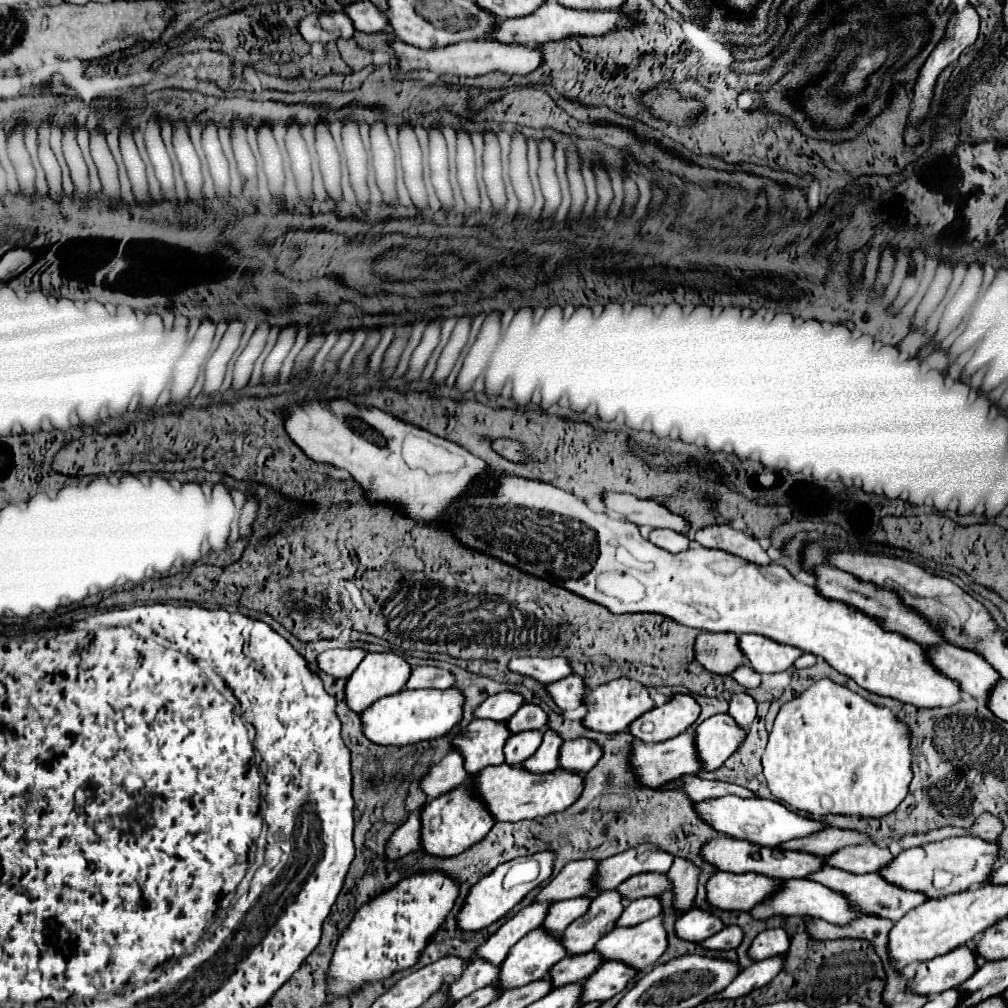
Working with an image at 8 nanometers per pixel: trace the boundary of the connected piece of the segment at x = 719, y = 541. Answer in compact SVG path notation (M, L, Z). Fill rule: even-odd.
M729 524L707 526L695 534L695 540L705 548L717 548L717 550L725 550L729 554L741 556L751 564L761 564L761 566L771 564L767 552L763 550L763 546L757 542L755 536L743 530L731 528Z

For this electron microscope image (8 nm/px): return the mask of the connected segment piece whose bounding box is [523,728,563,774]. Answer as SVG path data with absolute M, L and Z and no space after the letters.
M547 728L545 730L545 736L543 736L543 744L539 746L539 750L523 762L523 768L527 768L529 772L539 772L539 774L545 774L545 772L551 772L557 768L557 756L561 752L561 742L563 738Z

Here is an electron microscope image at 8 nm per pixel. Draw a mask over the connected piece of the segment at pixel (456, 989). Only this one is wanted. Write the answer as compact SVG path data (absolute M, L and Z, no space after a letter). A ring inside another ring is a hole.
M475 958L473 962L467 964L467 968L463 970L463 976L449 986L451 1000L457 1002L457 1000L469 996L471 992L475 992L479 988L497 982L499 972L501 972L499 966L495 966L483 958Z

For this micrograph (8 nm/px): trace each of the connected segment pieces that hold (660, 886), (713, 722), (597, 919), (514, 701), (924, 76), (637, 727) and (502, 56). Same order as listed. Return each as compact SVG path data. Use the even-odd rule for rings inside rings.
M649 872L641 876L631 876L617 890L621 890L621 894L627 896L627 900L633 900L633 898L643 898L643 896L659 896L661 892L669 888L671 888L671 882L667 874Z
M715 714L703 720L695 730L695 744L699 758L705 762L705 770L719 768L745 738L745 728L737 728L737 722L729 714Z
M617 890L601 892L601 896L597 896L589 906L589 912L577 918L561 934L561 942L567 948L567 954L583 954L593 950L595 940L615 928L615 922L621 916L623 908L625 898Z
M499 692L489 696L477 710L475 716L477 718L491 718L491 720L509 720L509 716L513 716L513 712L517 712L517 708L521 708L523 704L523 696L519 692Z
M967 4L963 10L953 10L953 12L951 12L943 38L939 40L939 44L937 44L937 46L933 48L933 52L929 54L929 58L927 58L927 62L925 62L925 66L921 68L921 74L919 74L919 78L917 78L917 86L915 86L917 100L915 100L915 104L913 104L913 108L911 108L911 114L909 114L909 126L907 126L907 130L905 130L905 144L915 146L915 144L921 142L919 132L917 132L917 124L919 124L919 120L923 120L923 118L927 116L927 112L929 112L929 102L931 102L929 98L931 98L931 94L933 94L933 84L935 84L935 80L937 80L937 76L939 76L939 72L941 72L943 68L947 68L951 62L955 62L955 60L959 58L959 54L961 54L965 48L969 48L969 44L975 44L975 40L977 40L977 36L979 36L979 22L981 22L981 18L979 18L975 6L971 6L971 4Z
M675 694L663 706L645 712L629 730L643 742L663 742L685 732L701 714L701 706L691 694Z
M483 40L483 42L457 42L445 48L431 48L431 50L421 50L415 46L409 46L405 42L393 42L391 44L401 60L401 72L407 74L411 70L429 70L429 72L437 72L437 74L453 74L453 76L483 76L489 72L503 72L503 74L529 74L533 70L537 70L545 58L543 52L533 46L521 46L521 44L503 44L503 42L491 42L491 40Z

